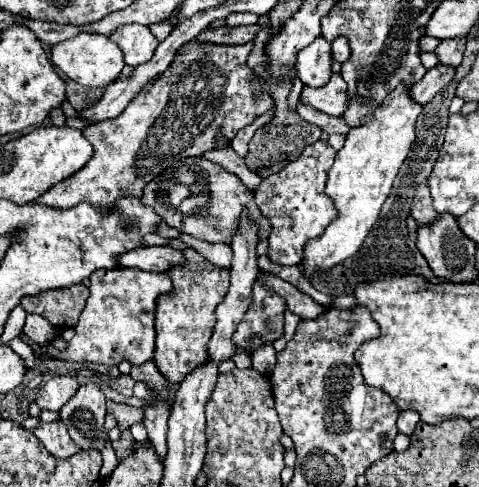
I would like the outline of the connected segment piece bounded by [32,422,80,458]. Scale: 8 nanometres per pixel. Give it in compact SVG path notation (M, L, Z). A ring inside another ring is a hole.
M40 422L32 432L48 448L48 452L52 452L52 456L56 456L56 458L68 458L68 456L80 452L76 448L76 444L72 444L68 430L64 428L62 422L58 422L58 428L56 428L56 424Z

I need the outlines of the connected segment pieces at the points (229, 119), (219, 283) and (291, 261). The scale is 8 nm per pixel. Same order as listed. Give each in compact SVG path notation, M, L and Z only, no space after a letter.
M184 44L168 72L164 72L150 90L140 92L120 116L84 128L84 136L94 146L92 160L36 202L54 208L72 208L78 202L114 208L116 200L122 196L142 198L144 186L170 168L174 160L188 156L198 158L208 150L216 150L218 132L230 142L238 130L250 126L260 114L274 106L268 94L254 94L252 80L256 74L246 64L250 50L252 44Z
M192 248L184 250L184 256L188 256L188 264L184 268L172 268L172 272L168 272L168 276L172 278L172 284L174 284L174 292L170 292L168 296L162 296L158 300L158 308L156 308L154 364L158 366L158 370L162 372L162 376L170 384L180 384L194 368L208 362L208 358L210 358L208 356L208 340L212 338L212 332L214 332L214 326L216 326L216 314L214 312L216 312L216 306L220 304L220 300L226 296L226 290L228 290L228 270L208 264Z
M318 140L304 148L298 160L290 162L282 172L272 174L262 180L260 188L254 194L256 206L268 216L272 222L272 236L270 236L270 248L268 248L268 258L276 264L288 264L288 266L298 266L304 258L304 246L308 240L318 238L320 232L328 228L328 224L336 218L336 206L332 198L326 196L326 178L328 170L332 168L336 150L324 142Z

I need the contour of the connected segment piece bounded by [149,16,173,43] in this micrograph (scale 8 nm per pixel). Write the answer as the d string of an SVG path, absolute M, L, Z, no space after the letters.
M170 16L165 21L154 23L149 26L150 31L152 32L152 34L154 34L159 43L164 41L167 38L168 34L170 34L170 32L172 31L172 22L173 17Z

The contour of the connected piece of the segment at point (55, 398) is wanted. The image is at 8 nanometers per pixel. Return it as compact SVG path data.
M52 376L46 384L40 386L36 404L42 410L54 410L58 412L80 388L78 380L74 376Z

